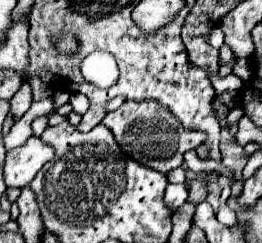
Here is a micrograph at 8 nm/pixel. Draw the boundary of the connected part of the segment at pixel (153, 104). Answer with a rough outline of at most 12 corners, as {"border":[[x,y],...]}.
{"border":[[125,101],[101,123],[163,175],[207,139],[159,101]]}

